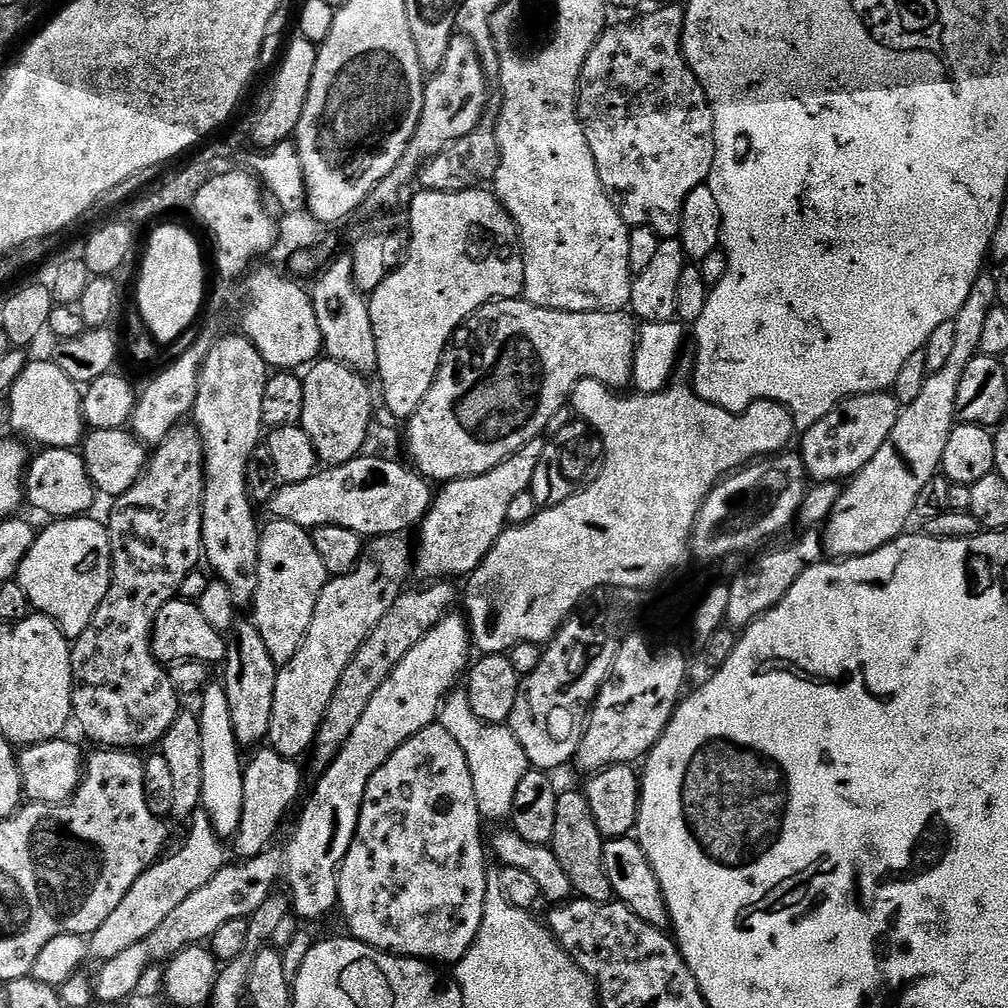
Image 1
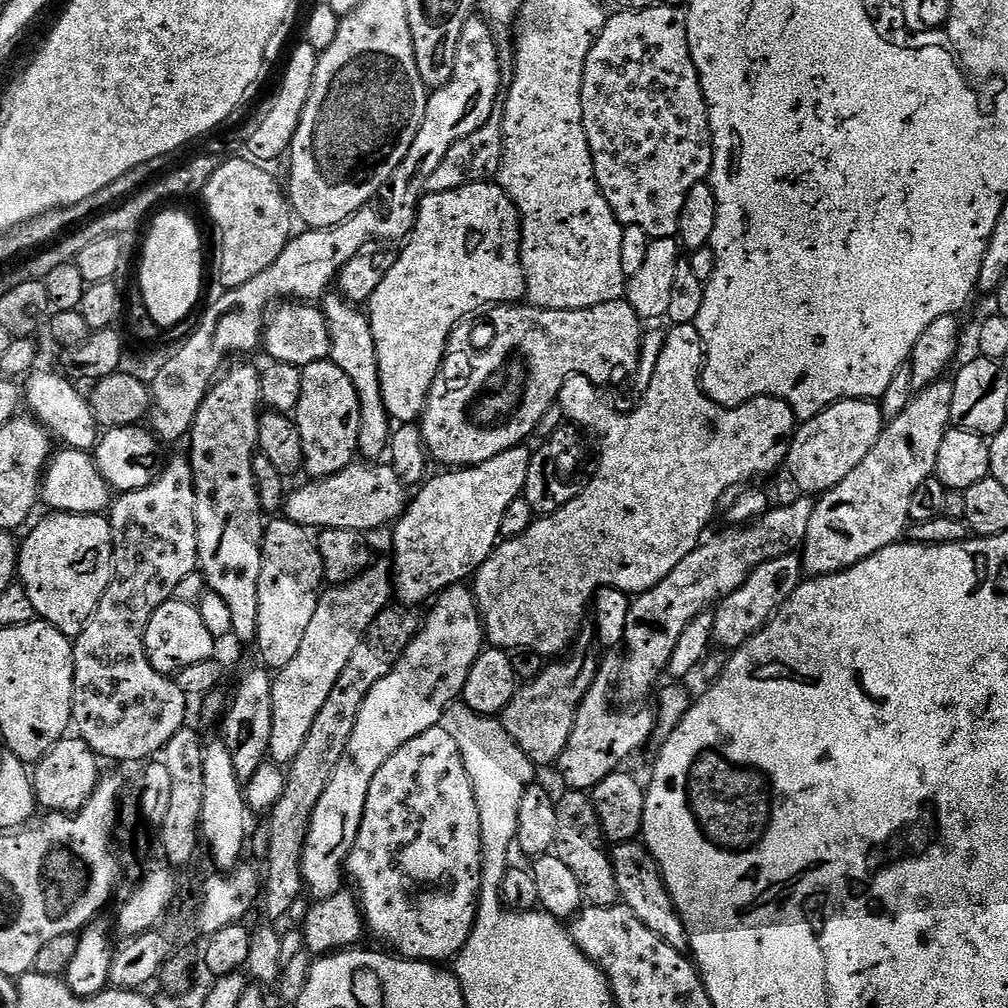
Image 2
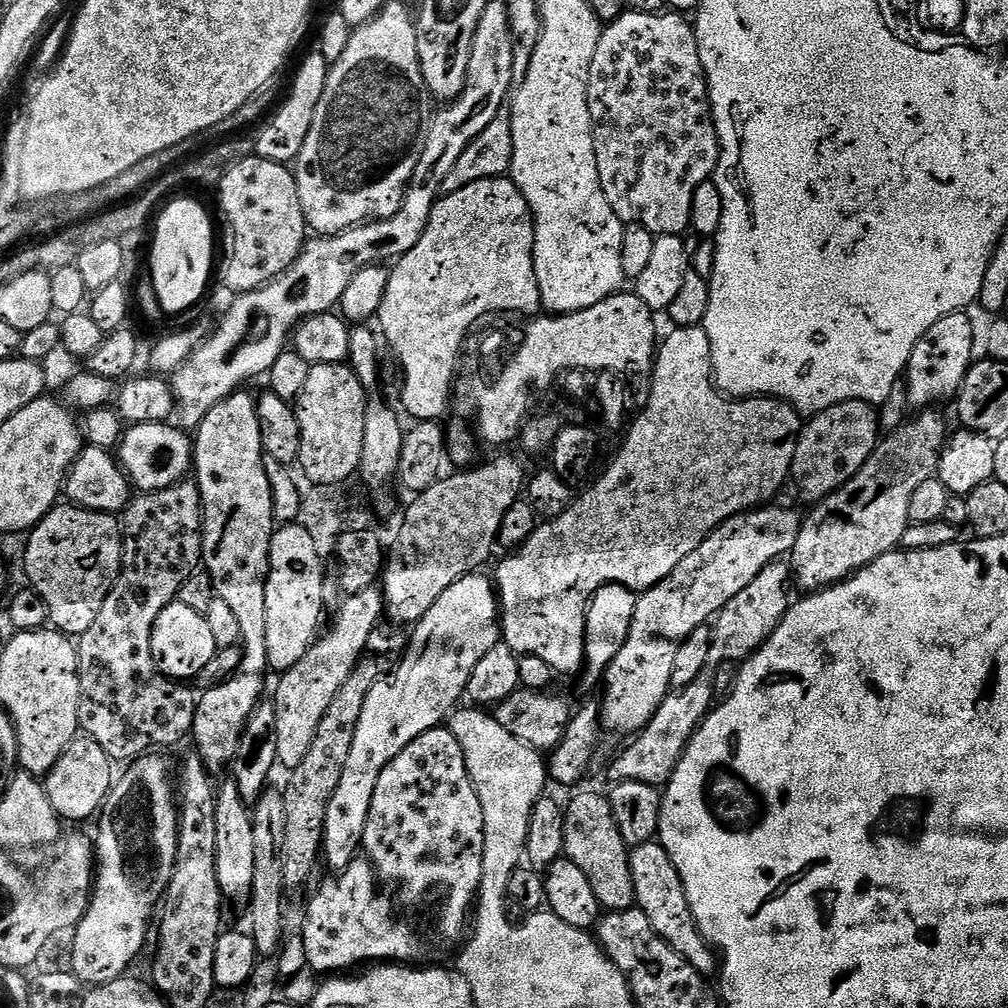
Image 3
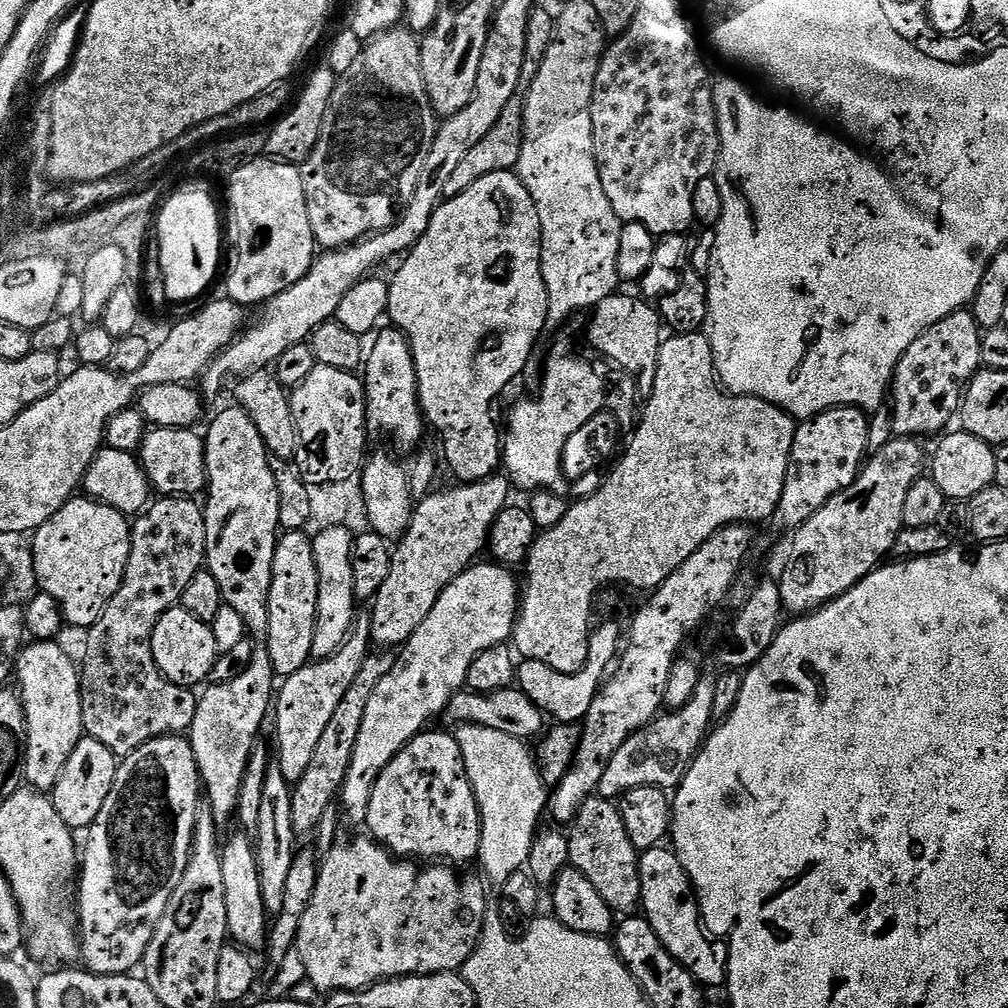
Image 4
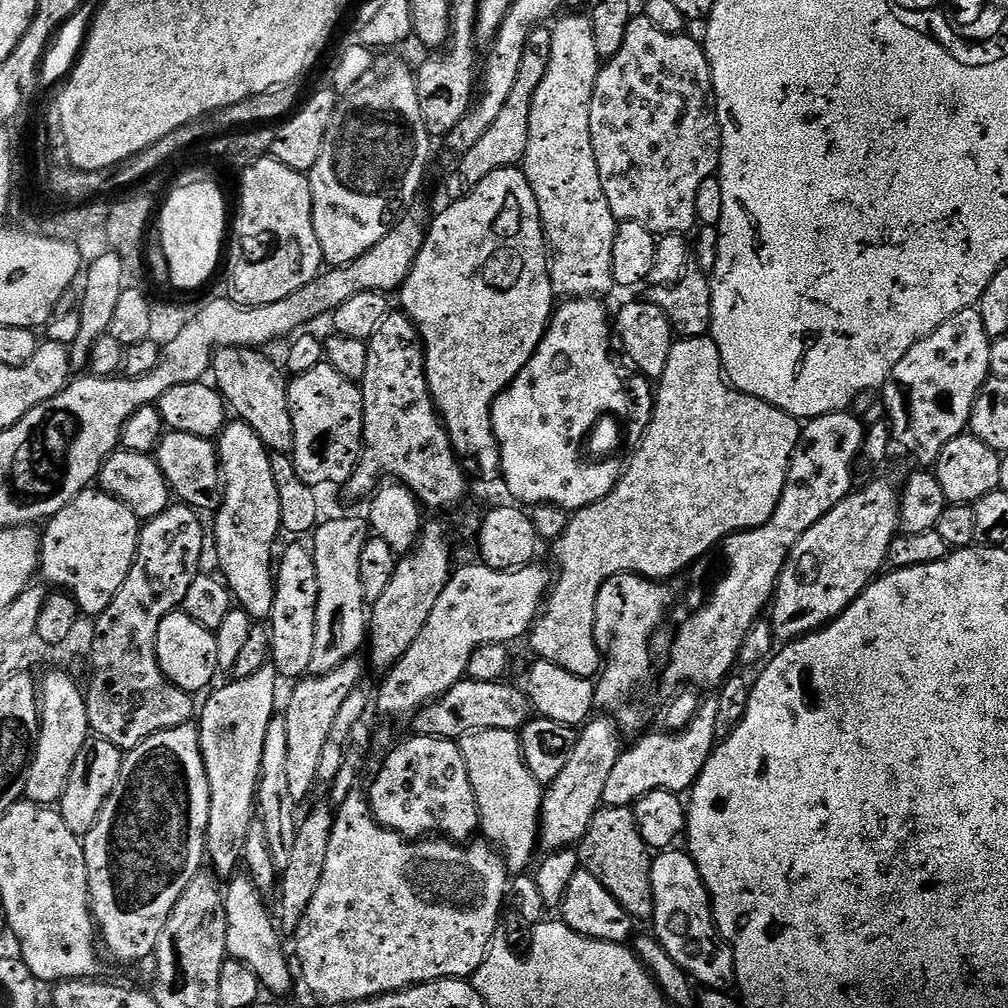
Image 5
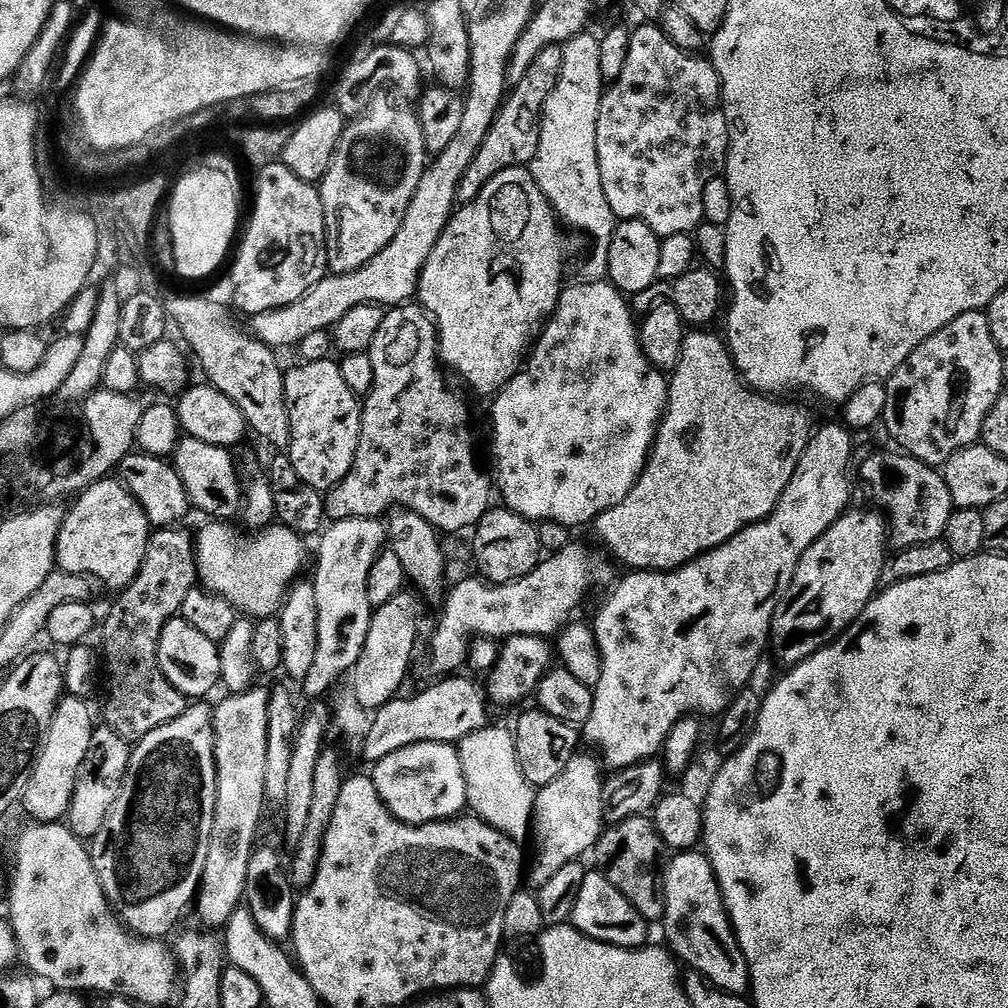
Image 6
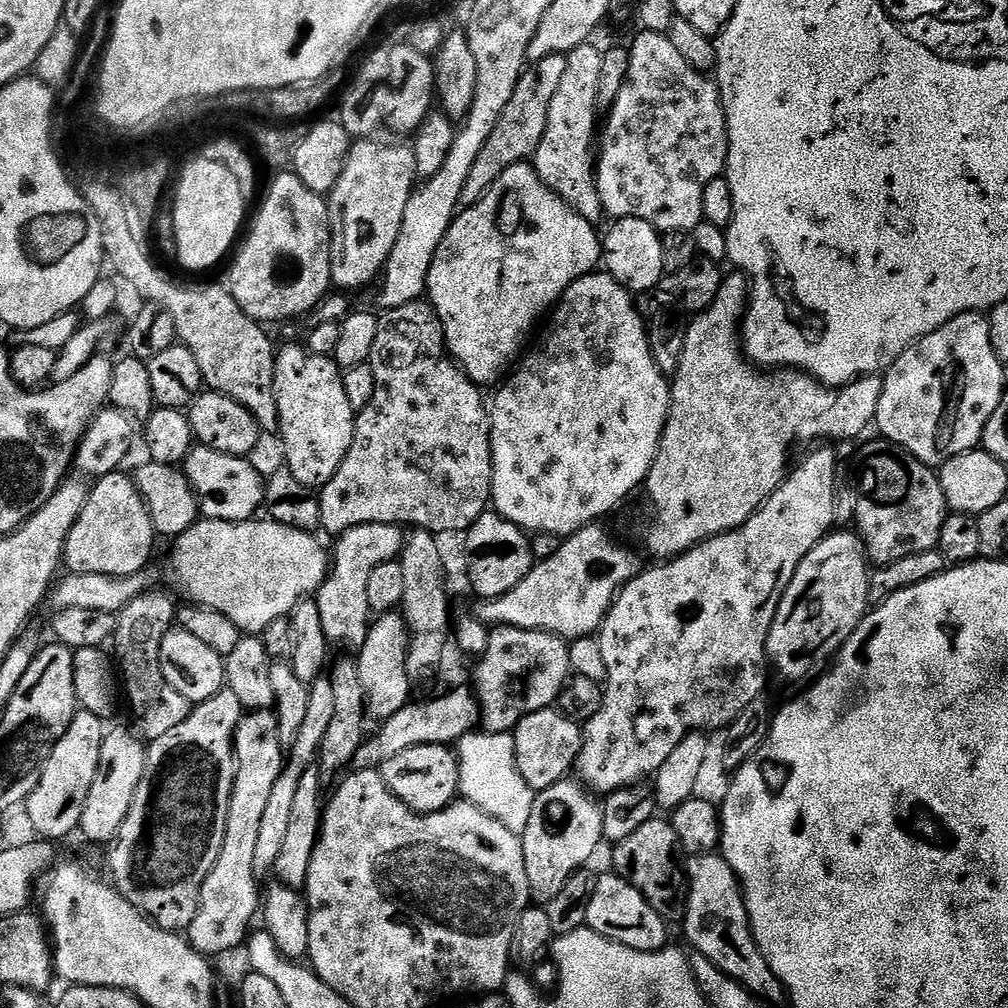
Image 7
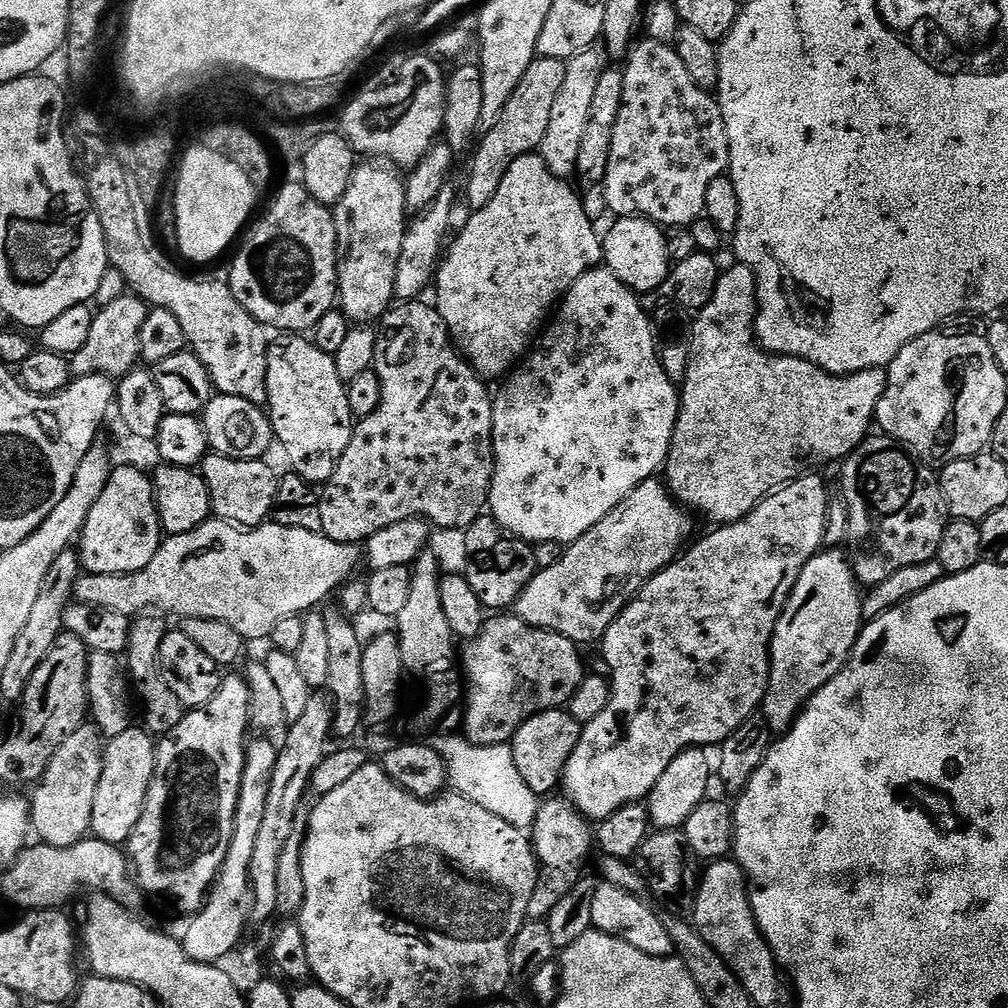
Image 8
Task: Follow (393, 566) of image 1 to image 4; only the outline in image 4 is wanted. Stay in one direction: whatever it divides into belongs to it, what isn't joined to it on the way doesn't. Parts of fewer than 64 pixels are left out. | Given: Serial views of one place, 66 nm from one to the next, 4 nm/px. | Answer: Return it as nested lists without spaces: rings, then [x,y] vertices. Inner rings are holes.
[[[360,618],[355,621],[352,635],[336,649],[336,653],[325,660],[312,660],[298,674],[290,674],[279,685],[278,695],[274,700],[274,720],[276,716],[276,750],[275,757],[282,774],[291,785],[297,784],[306,774],[310,762],[314,758],[314,750],[322,739],[330,718],[338,702],[342,702],[346,690],[358,678],[358,670],[362,670],[362,662],[366,662],[372,639],[372,621]]]

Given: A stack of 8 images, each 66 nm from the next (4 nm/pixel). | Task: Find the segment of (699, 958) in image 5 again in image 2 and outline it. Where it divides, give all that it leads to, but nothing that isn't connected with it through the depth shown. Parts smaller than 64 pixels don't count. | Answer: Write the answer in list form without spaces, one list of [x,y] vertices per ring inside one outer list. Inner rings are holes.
[[[643,843],[618,844],[611,849],[612,865],[614,866],[614,878],[618,882],[620,899],[662,942],[674,946],[674,950],[687,953],[689,951],[688,935],[684,929],[682,918],[674,906],[674,902],[668,893],[668,887],[664,885],[664,877],[660,875],[660,867],[656,859],[650,855]]]

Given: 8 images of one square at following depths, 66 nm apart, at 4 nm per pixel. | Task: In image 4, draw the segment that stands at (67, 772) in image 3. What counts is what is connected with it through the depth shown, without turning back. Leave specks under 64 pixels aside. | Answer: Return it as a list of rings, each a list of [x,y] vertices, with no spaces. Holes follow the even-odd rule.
[[[85,735],[83,740],[74,746],[74,754],[70,754],[70,762],[66,762],[66,770],[62,770],[62,778],[53,786],[50,799],[54,810],[62,814],[62,822],[73,830],[87,830],[98,818],[102,805],[106,803],[106,794],[114,786],[114,778],[118,767],[117,753],[111,752],[102,742],[93,736]]]

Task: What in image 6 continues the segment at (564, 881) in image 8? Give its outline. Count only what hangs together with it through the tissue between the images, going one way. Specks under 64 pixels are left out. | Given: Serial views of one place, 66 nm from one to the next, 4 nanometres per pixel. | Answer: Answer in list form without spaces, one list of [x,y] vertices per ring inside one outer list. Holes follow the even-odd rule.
[[[578,754],[566,770],[554,778],[554,782],[536,792],[530,833],[531,843],[536,843],[536,865],[532,868],[532,880],[536,886],[550,882],[562,866],[577,863],[587,852],[589,855],[605,831],[606,776],[600,773],[601,761],[592,756]]]

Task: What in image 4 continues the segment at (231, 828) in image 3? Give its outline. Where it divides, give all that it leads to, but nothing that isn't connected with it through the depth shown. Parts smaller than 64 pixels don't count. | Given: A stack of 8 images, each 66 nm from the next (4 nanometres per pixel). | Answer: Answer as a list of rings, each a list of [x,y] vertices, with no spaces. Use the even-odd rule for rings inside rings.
[[[236,830],[229,840],[227,837],[223,841],[220,861],[222,862],[222,883],[226,886],[228,935],[241,949],[263,949],[270,931],[270,917],[262,902],[262,882],[258,878],[254,840],[243,830]]]

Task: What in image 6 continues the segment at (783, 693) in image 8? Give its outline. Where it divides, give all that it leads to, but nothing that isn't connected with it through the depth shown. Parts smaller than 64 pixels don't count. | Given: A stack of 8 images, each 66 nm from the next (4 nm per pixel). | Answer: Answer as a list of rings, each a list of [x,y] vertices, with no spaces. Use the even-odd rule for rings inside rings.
[[[845,511],[834,522],[834,526],[830,526],[830,530],[826,530],[826,534],[822,534],[822,538],[814,542],[814,546],[804,551],[798,562],[798,570],[794,570],[790,586],[784,591],[784,597],[776,607],[770,644],[774,652],[776,648],[777,654],[785,660],[785,665],[800,664],[814,655],[819,648],[825,648],[837,640],[860,617],[862,610],[878,591],[886,559],[886,520],[879,511],[852,511]]]

